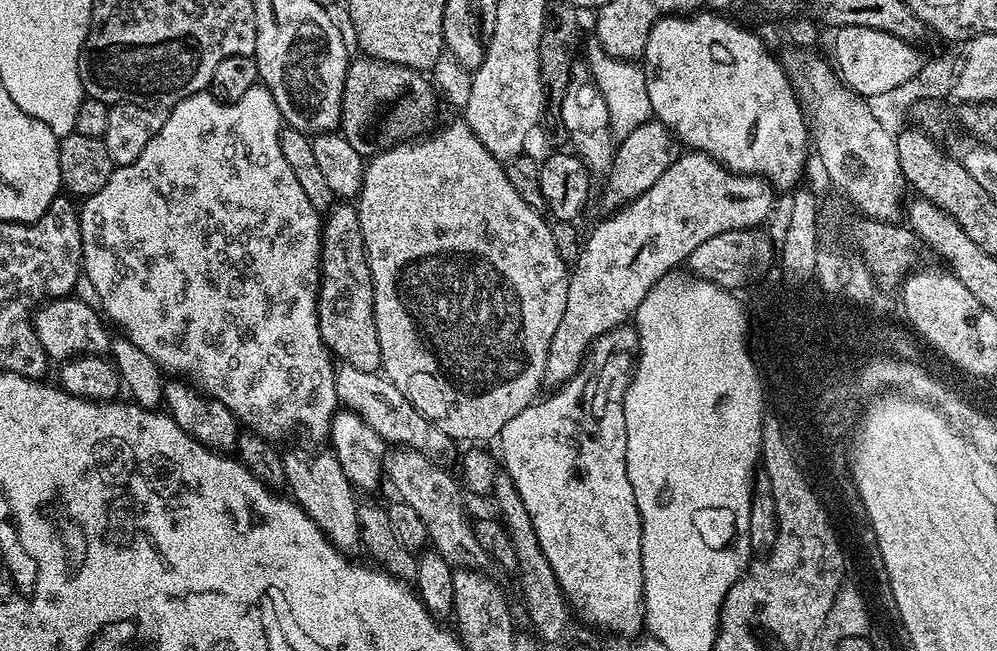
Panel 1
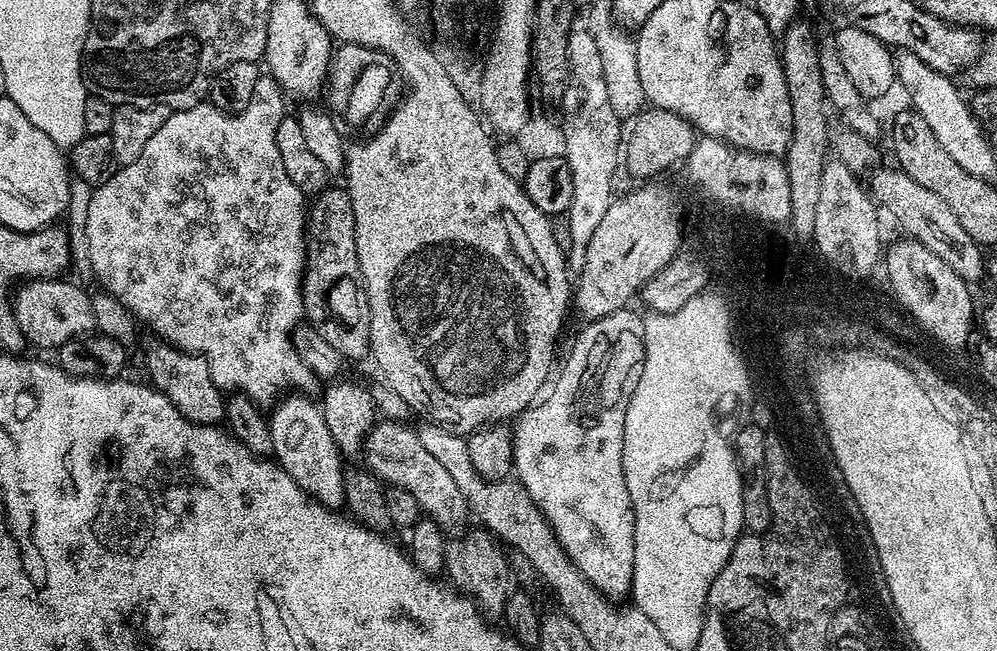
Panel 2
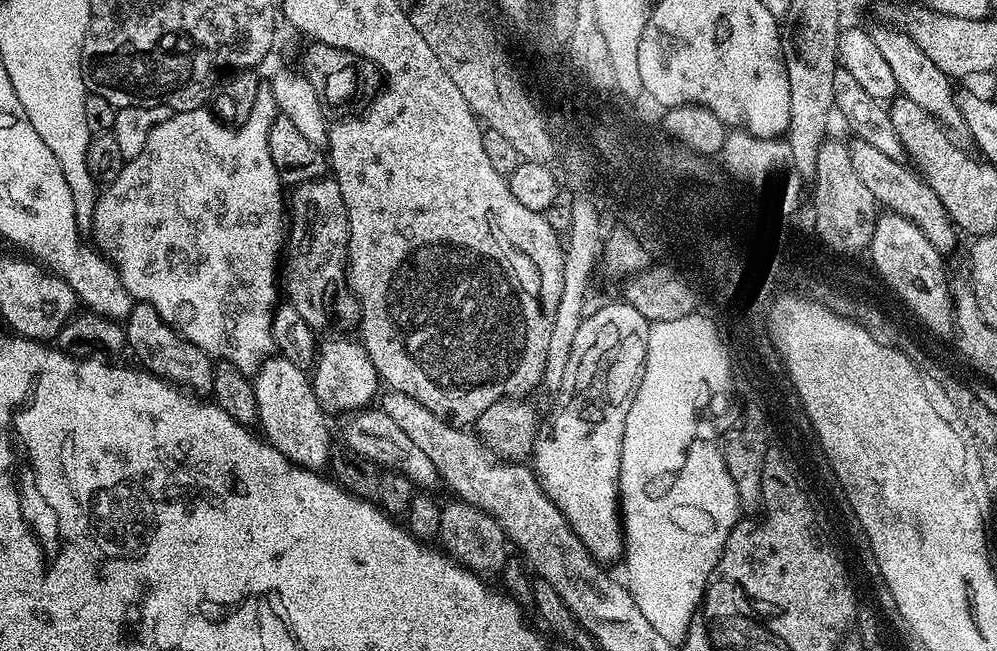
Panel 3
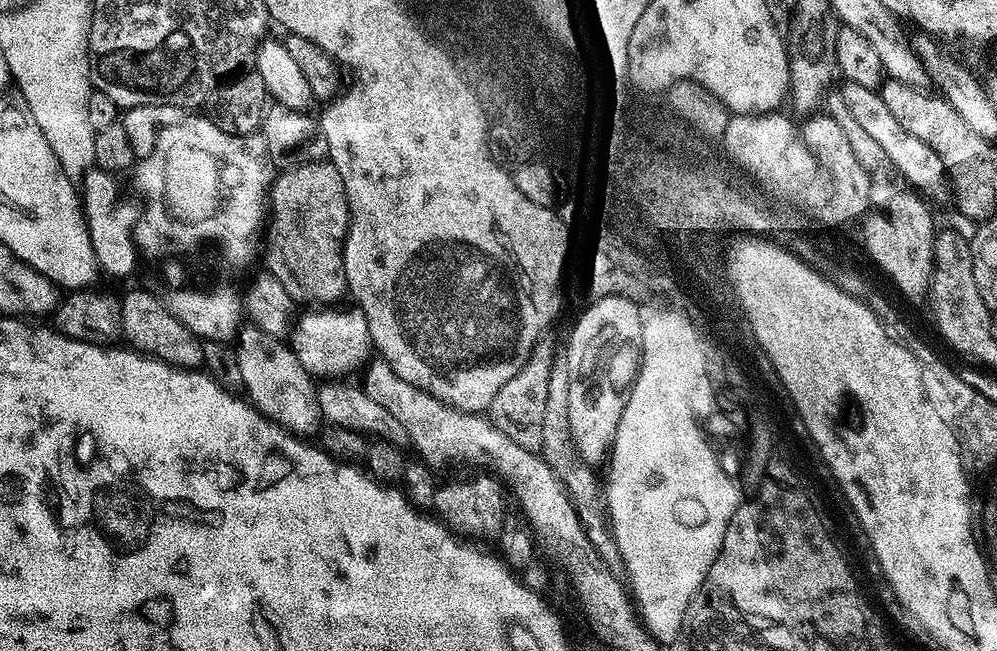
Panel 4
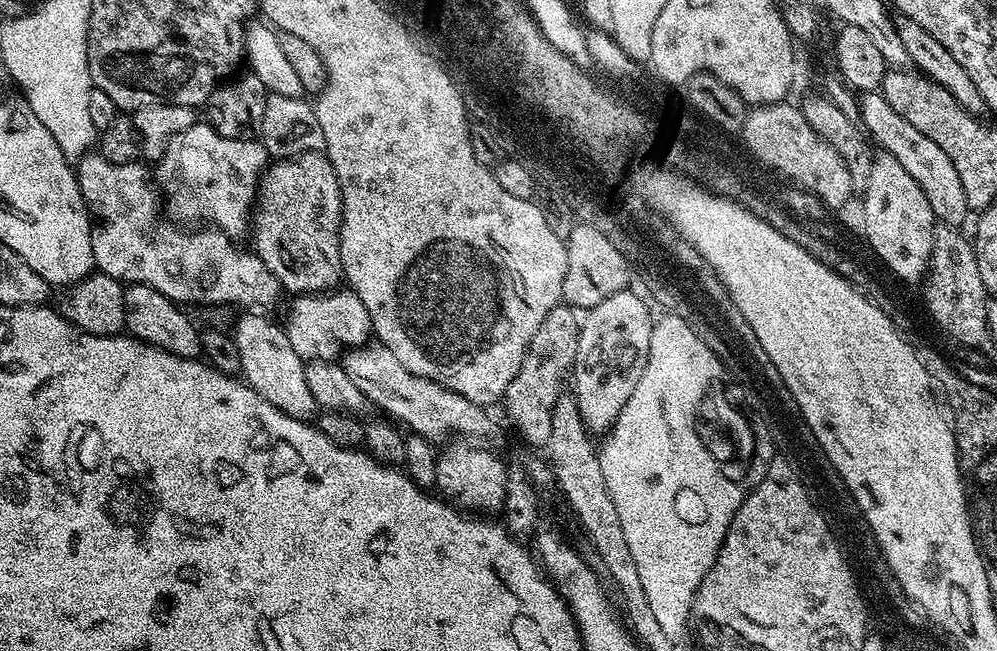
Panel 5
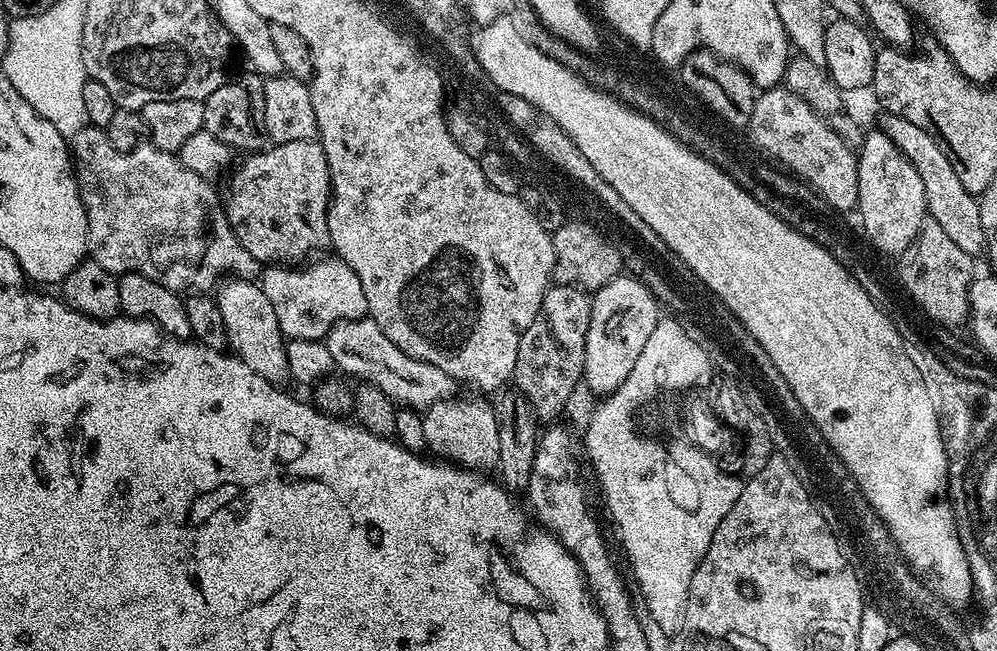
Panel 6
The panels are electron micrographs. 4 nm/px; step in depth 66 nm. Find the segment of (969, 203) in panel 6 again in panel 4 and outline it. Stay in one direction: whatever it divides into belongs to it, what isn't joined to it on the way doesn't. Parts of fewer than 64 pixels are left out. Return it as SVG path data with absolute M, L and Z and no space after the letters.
M847 82L841 83L841 85L839 85L838 91L844 100L846 110L850 110L850 115L878 141L885 161L889 165L893 164L900 171L901 178L909 180L913 184L909 185L917 193L927 197L929 201L949 199L950 185L942 166L942 158L938 158L938 154L934 150L930 150L930 146L926 146L918 138L914 138L914 134L910 134L910 130L904 129L902 122L898 122L898 118L894 118L894 114L890 114L886 102L882 102L882 98L878 94L874 94L873 89Z

